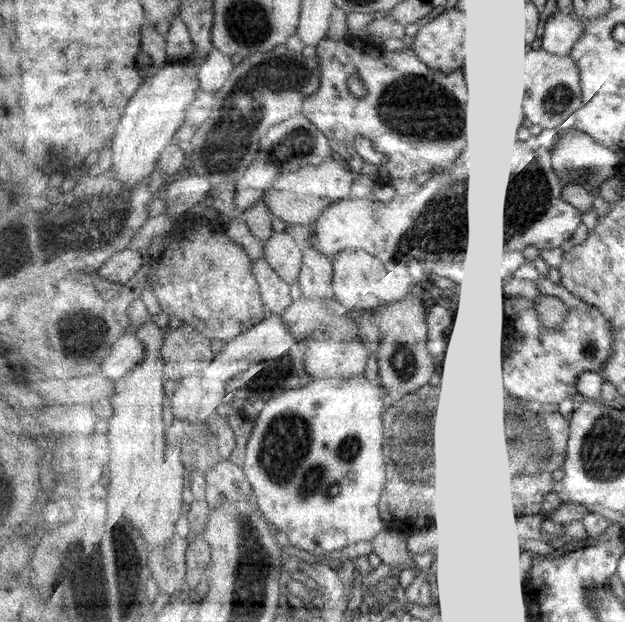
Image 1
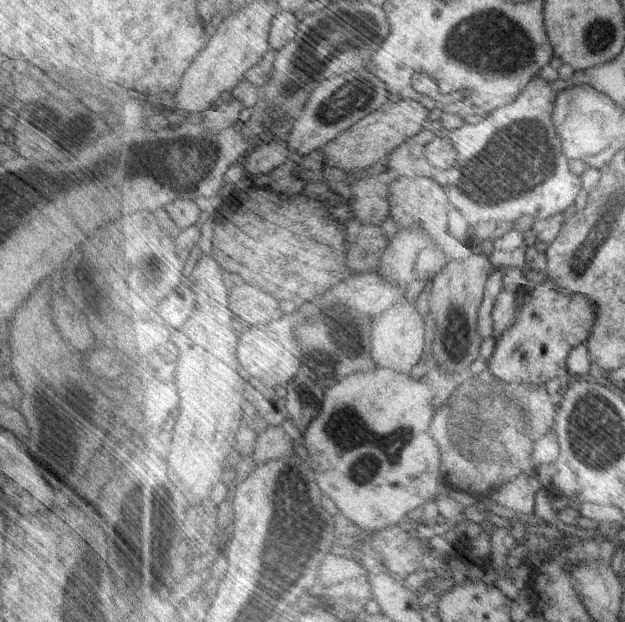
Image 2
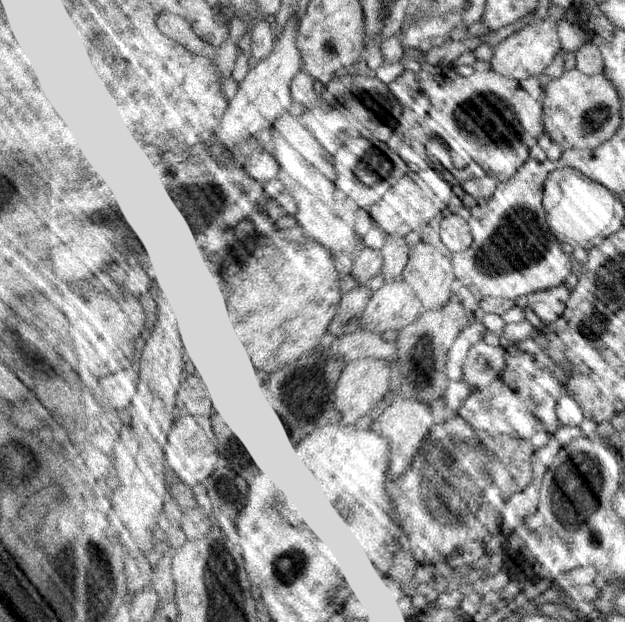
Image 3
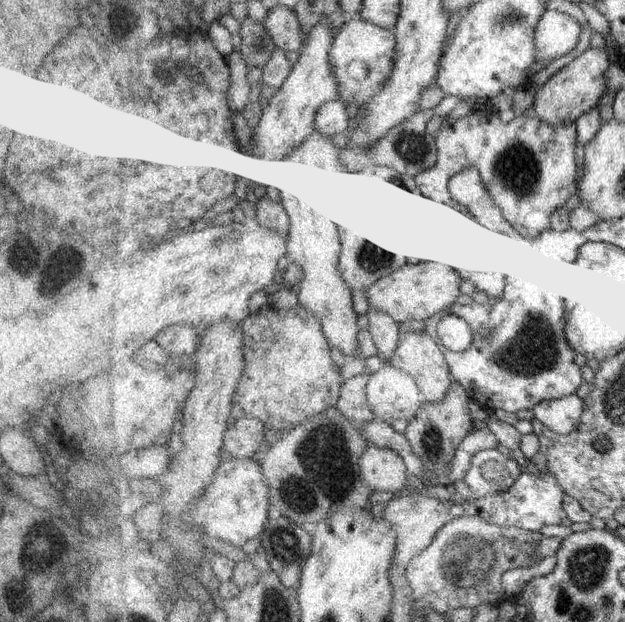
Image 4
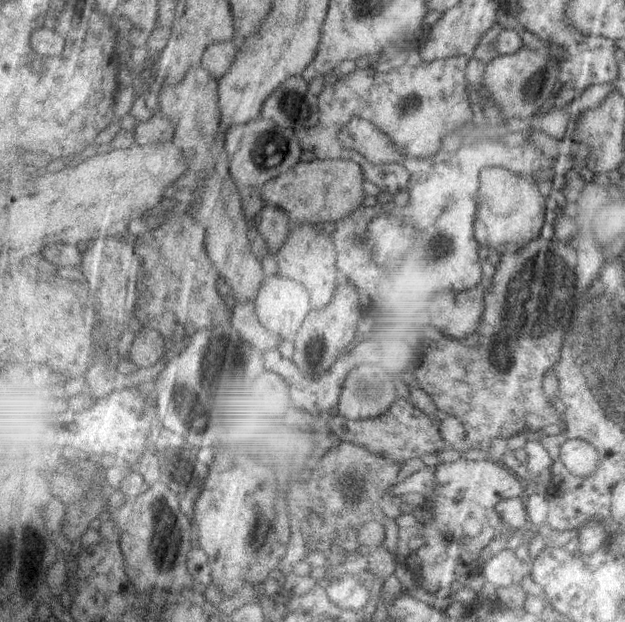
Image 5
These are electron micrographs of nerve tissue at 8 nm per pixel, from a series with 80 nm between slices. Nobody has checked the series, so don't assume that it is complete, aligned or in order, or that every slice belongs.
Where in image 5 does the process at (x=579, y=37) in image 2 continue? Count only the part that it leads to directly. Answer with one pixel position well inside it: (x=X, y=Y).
(x=520, y=84)

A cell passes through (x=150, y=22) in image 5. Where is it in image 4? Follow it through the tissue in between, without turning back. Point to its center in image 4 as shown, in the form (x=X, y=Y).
(x=257, y=45)

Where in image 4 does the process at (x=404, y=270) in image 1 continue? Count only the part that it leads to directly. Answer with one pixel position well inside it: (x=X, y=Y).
(x=421, y=356)

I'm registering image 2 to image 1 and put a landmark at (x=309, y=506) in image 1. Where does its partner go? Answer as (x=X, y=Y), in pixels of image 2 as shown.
(x=365, y=479)

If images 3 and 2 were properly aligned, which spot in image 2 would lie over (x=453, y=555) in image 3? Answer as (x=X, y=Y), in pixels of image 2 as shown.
(x=484, y=482)

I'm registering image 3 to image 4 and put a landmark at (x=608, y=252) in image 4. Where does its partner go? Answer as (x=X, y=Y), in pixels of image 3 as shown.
(x=578, y=179)

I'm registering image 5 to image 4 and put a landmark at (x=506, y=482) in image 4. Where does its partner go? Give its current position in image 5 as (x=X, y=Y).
(x=383, y=402)

